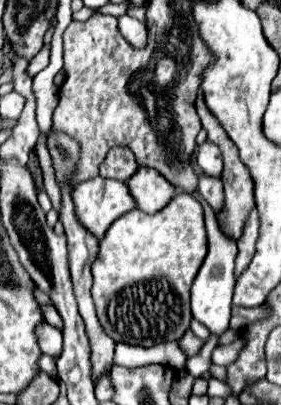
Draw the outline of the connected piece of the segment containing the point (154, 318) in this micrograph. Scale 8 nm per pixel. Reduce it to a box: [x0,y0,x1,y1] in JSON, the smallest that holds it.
[91,195,205,347]

